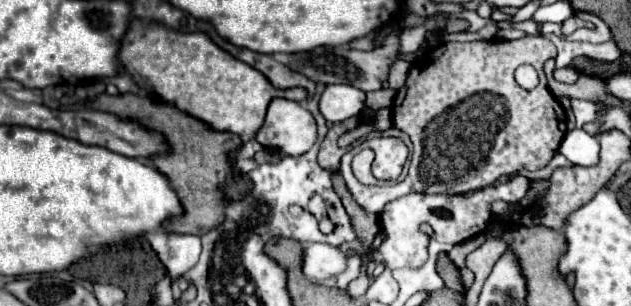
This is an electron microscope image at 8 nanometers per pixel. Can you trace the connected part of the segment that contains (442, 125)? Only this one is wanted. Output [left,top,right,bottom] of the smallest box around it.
[341,36,567,214]

